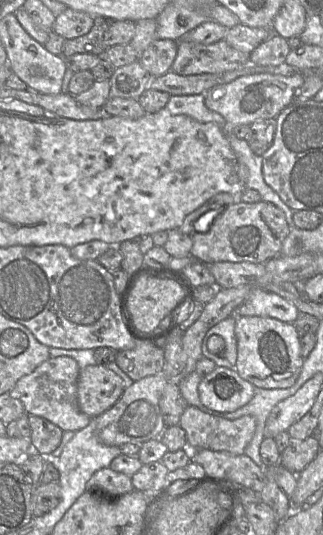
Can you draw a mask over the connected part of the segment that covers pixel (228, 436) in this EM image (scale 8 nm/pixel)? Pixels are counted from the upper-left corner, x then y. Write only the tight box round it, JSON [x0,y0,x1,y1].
[178,405,256,455]

